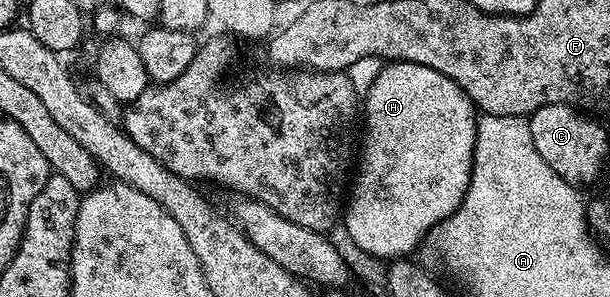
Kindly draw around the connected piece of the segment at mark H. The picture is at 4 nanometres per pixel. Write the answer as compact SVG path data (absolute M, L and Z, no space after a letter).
M392 60L379 69L376 80L364 94L360 153L344 206L345 228L364 252L383 260L413 255L413 250L423 245L426 233L432 227L451 218L462 207L474 167L478 119L469 96L448 80L448 76L436 72L436 68Z

